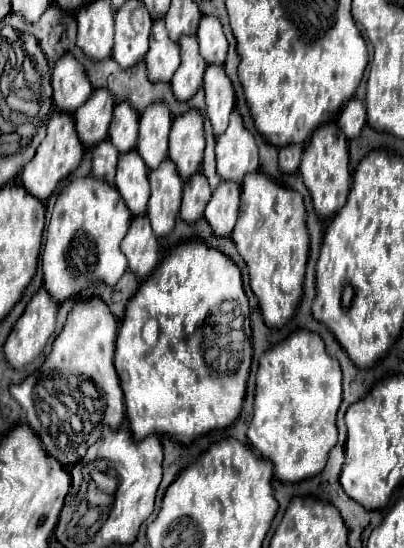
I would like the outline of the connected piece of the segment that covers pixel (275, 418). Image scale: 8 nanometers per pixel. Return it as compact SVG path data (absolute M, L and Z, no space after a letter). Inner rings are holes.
M297 330L283 342L269 348L259 360L257 372L257 394L253 420L247 438L255 452L275 466L275 478L281 482L301 482L323 470L329 458L329 450L337 442L337 410L341 404L341 368L339 362L325 352L323 340L315 332Z

